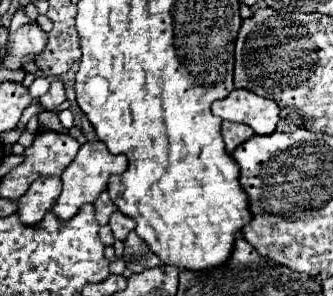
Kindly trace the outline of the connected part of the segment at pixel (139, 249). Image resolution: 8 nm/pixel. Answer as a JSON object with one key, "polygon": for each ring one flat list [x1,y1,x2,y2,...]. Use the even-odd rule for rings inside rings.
{"polygon":[[130,232,124,242,124,262,132,272,142,272,152,266,162,266,162,260,150,252,148,244,138,238,136,232]]}

